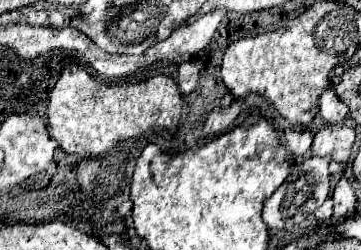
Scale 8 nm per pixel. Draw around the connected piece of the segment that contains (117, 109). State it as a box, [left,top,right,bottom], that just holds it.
[47,63,183,155]

